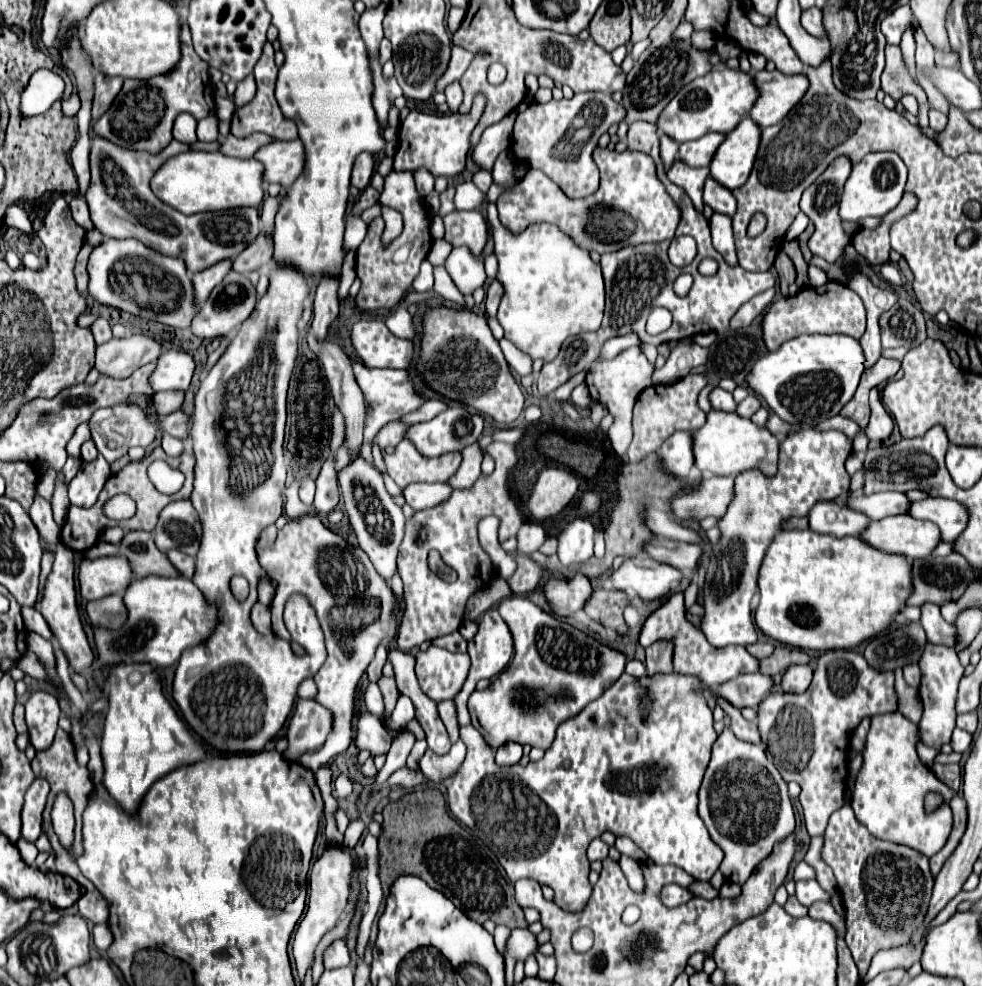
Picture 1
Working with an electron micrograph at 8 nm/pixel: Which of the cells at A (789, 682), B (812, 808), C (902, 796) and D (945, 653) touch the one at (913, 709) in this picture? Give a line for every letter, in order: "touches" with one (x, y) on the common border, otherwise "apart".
A: apart
B: touches (894, 691)
C: touches (905, 717)
D: touches (922, 705)

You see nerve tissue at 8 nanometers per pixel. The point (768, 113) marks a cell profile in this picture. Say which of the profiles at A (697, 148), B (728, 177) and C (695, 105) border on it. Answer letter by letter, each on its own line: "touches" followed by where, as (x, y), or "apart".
A: apart
B: touches (755, 122)
C: touches (757, 90)

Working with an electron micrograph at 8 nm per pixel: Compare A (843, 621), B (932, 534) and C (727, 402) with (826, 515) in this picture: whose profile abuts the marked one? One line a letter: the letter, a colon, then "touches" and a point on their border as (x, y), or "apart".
A: touches (832, 535)
B: touches (865, 529)
C: apart

